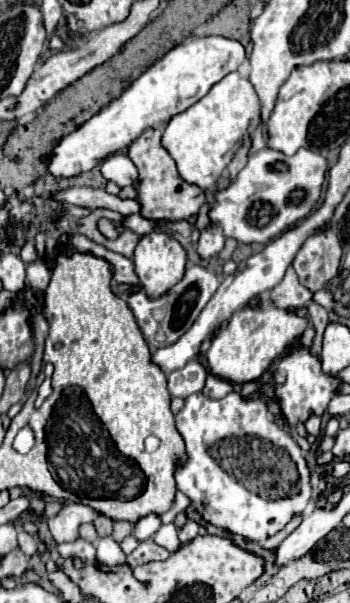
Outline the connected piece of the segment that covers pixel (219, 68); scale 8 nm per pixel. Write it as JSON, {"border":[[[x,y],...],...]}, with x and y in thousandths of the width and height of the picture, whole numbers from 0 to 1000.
{"border":[[[637,60],[540,63],[483,83],[460,100],[420,113],[340,163],[277,186],[231,212],[191,222],[146,252],[140,285],[151,292],[220,292],[289,272],[306,259],[369,245],[420,212],[466,216],[489,192],[529,186],[546,172],[574,166],[609,139],[654,119],[671,119],[700,100],[689,70]]]}

